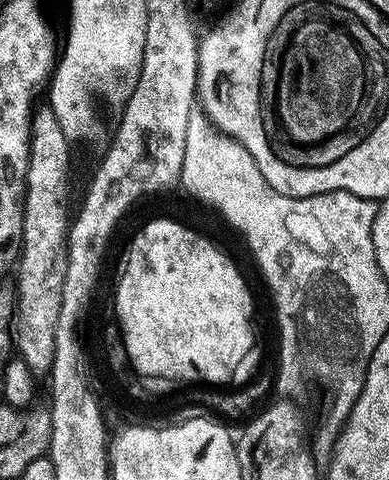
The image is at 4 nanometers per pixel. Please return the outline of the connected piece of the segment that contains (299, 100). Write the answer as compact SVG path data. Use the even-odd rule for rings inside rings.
M307 18L307 21L295 31L290 43L279 63L279 73L276 80L278 86L278 101L276 101L277 118L283 134L300 143L302 147L312 147L323 144L330 139L341 119L350 115L351 109L357 107L364 94L362 79L364 61L353 41L340 29L332 24Z

